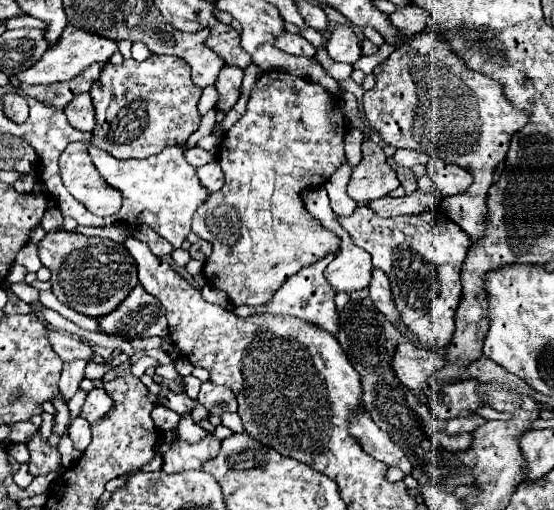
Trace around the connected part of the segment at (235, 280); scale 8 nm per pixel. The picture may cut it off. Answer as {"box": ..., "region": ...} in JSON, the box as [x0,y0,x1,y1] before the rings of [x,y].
{"box":[191,70,347,306],"region":[[[283,70],[267,72],[255,82],[247,112],[225,132],[215,156],[221,164],[225,184],[219,192],[207,198],[205,206],[199,206],[191,226],[199,238],[213,244],[213,252],[203,266],[207,284],[223,290],[235,306],[265,304],[291,274],[339,248],[341,238],[325,230],[321,222],[305,210],[301,192],[309,186],[325,184],[325,178],[331,178],[331,174],[345,162],[345,134],[347,122],[339,102],[319,84]]]}

